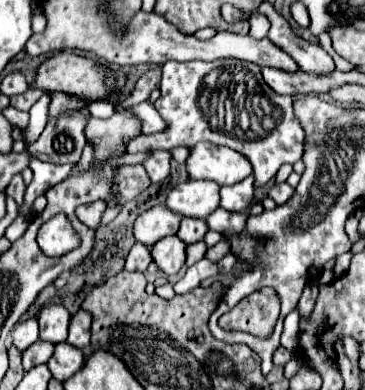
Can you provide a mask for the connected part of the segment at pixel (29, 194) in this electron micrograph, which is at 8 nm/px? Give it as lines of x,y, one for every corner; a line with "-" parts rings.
30,158
30,168
34,172
34,178
26,190
26,200
24,200
24,206
20,210
22,216
30,216
30,208
32,208
32,202
36,196
44,194
48,188
52,188
54,184
62,182
68,178
72,166
56,166
56,164
46,164
46,162
40,162
38,158

